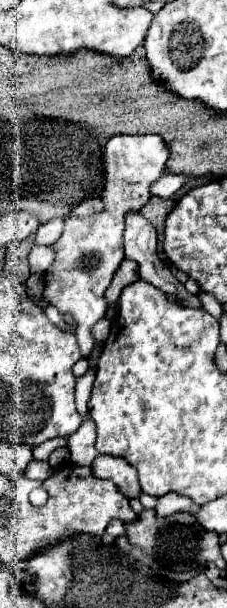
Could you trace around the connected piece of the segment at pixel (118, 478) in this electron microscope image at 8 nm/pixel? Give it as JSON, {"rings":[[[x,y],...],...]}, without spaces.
{"rings":[[[96,456],[96,460],[92,462],[92,474],[96,474],[96,478],[102,480],[112,480],[122,494],[126,494],[126,498],[138,498],[140,484],[138,484],[138,476],[136,470],[132,466],[128,466],[128,462],[124,462],[124,458],[116,458],[116,456]]]}

